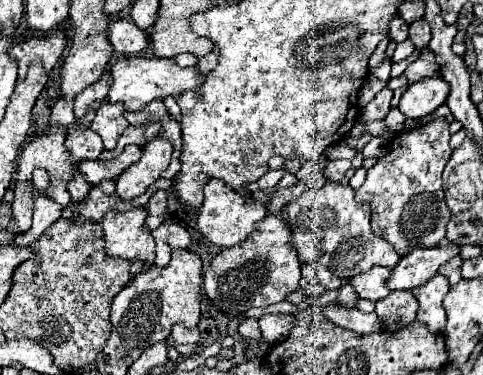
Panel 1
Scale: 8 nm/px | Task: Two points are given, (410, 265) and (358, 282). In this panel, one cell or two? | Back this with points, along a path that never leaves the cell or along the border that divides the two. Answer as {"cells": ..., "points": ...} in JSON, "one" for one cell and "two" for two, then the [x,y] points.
{"cells":"two","points":[[392,269],[391,276],[389,276],[387,280],[387,286],[389,287],[389,290],[392,291]]}

